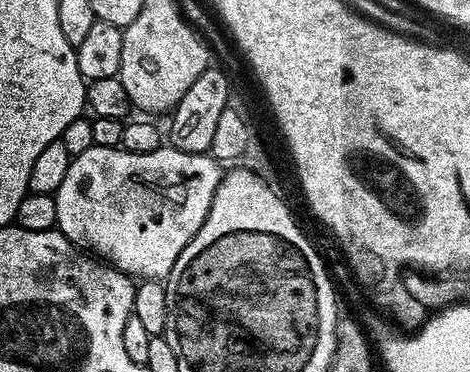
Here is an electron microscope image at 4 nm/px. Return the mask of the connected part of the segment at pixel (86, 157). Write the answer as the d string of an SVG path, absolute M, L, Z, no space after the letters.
M90 146L85 152L74 155L69 164L69 172L65 172L65 180L61 180L61 188L55 193L57 204L57 229L60 234L79 247L84 252L90 252L94 257L112 265L122 274L130 276L135 280L166 280L173 264L177 264L177 256L193 240L193 236L201 228L209 208L213 204L213 196L219 187L221 177L220 163L211 157L210 153L194 154L193 152L181 152L174 148L160 148L148 154L134 154L122 148L113 146Z

